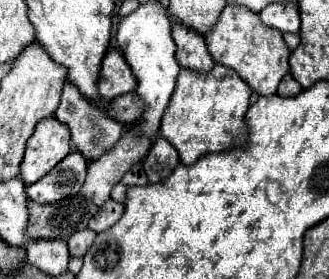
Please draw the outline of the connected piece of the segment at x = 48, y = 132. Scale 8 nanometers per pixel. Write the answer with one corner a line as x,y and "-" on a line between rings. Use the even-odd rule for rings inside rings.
47,117
37,123
33,135
27,141
25,157
21,161
21,181
25,187
45,177
63,157
71,151
69,129
55,117

